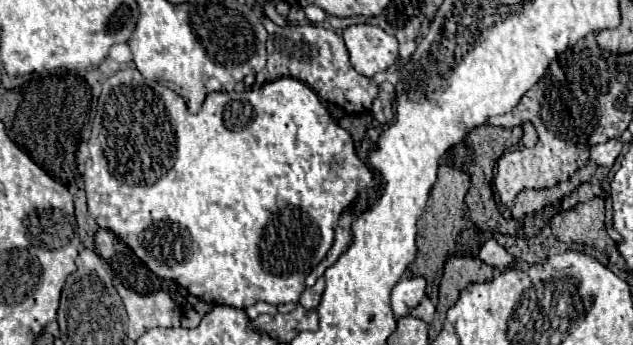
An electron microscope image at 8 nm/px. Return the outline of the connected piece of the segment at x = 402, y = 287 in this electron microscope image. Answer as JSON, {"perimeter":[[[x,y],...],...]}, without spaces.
{"perimeter":[[[425,277],[401,279],[391,291],[391,307],[395,317],[405,317],[425,297]]]}

